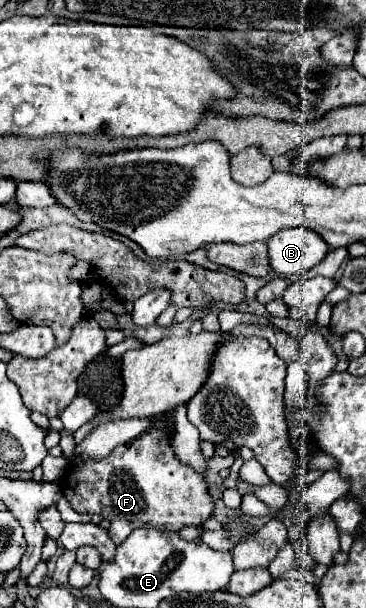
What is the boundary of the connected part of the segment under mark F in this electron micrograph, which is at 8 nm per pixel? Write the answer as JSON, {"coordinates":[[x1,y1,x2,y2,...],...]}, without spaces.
{"coordinates":[[154,427,140,435,140,439,116,447,102,461,88,461,82,467,72,469,66,475,66,481,68,483,62,483,62,493,74,511,108,519,108,535,116,545,138,527,166,531,180,531,190,525,198,527,214,509,204,477,176,459,170,435,164,427]]}

